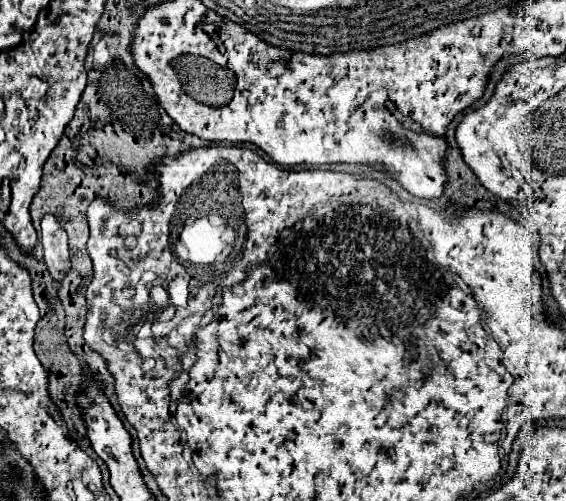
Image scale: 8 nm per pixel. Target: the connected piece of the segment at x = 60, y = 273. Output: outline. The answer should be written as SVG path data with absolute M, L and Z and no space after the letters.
M54 215L42 217L42 231L40 241L44 245L44 261L48 265L50 275L56 281L62 281L70 271L70 249L68 249L68 235L58 223Z

